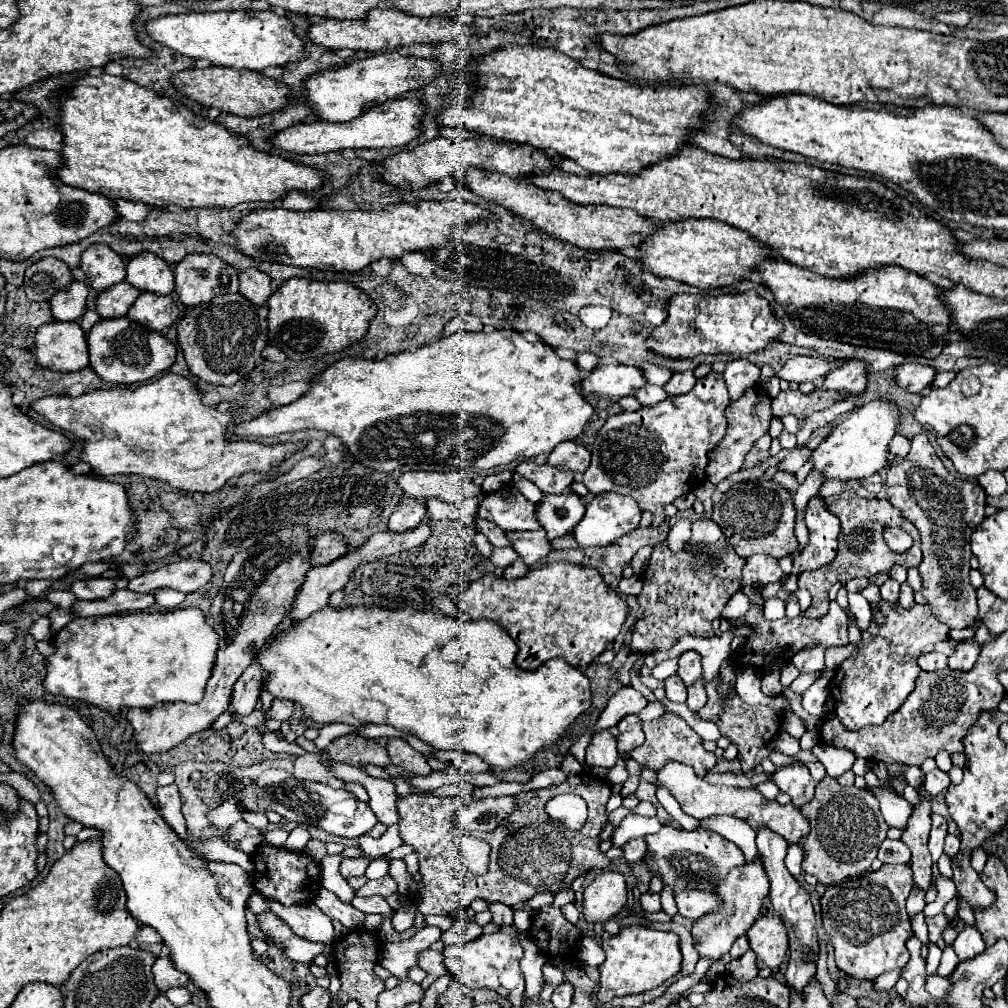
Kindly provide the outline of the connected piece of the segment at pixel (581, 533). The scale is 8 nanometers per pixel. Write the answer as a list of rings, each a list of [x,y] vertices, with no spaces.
[[[616,492],[596,494],[586,504],[586,516],[574,528],[574,538],[580,548],[608,546],[622,534],[632,532],[640,518],[642,510],[632,496],[622,496]]]

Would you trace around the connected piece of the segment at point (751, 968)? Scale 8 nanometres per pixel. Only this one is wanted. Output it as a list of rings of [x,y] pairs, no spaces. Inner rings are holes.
[[[748,950],[746,954],[742,954],[736,960],[730,960],[726,964],[726,972],[730,976],[734,976],[740,982],[748,982],[752,978],[758,976],[758,968],[756,968],[756,954],[752,950]]]

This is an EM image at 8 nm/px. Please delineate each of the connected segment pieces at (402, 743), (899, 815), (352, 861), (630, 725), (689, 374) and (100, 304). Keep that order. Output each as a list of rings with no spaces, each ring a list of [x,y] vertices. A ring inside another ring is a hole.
[[[390,738],[386,744],[386,750],[388,750],[392,764],[400,766],[402,770],[406,770],[410,774],[426,776],[432,772],[426,758],[420,752],[416,752],[404,738]]]
[[[876,786],[876,788],[872,788],[872,792],[874,792],[876,800],[880,802],[880,812],[882,812],[884,820],[888,822],[888,826],[904,828],[910,812],[912,812],[912,806],[904,798],[904,794],[896,792],[892,786],[888,786],[888,788]]]
[[[342,858],[340,874],[344,878],[348,878],[348,876],[362,876],[366,872],[368,864],[370,864],[368,858]]]
[[[628,714],[618,722],[618,750],[620,752],[630,752],[632,748],[640,746],[644,742],[644,732],[642,732],[642,720],[638,714]]]
[[[684,370],[684,372],[676,372],[670,382],[664,386],[664,390],[672,396],[672,394],[684,394],[688,392],[692,386],[696,384],[696,376],[692,370]]]
[[[118,282],[112,288],[108,288],[108,290],[98,294],[98,298],[96,298],[96,312],[100,314],[100,318],[126,316],[128,308],[132,306],[132,302],[136,300],[138,294],[140,294],[140,290],[132,288],[132,284]]]

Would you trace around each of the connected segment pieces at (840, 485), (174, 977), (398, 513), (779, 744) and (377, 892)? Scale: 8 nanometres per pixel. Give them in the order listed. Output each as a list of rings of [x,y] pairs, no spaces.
[[[832,478],[832,480],[826,480],[826,482],[822,484],[822,488],[820,488],[818,494],[820,494],[822,498],[828,498],[828,496],[832,496],[832,494],[842,494],[846,488],[848,488],[848,482],[838,480],[838,478]]]
[[[158,956],[154,966],[152,966],[152,972],[154,972],[156,986],[162,992],[176,988],[176,986],[188,986],[188,982],[190,982],[188,974],[174,968],[174,962],[170,960],[170,956]]]
[[[402,496],[400,502],[396,504],[392,516],[390,516],[388,530],[404,532],[404,530],[414,528],[416,524],[420,524],[424,518],[426,518],[426,504],[424,504],[424,500]]]
[[[784,730],[778,732],[774,744],[776,744],[776,750],[782,752],[782,754],[786,754],[786,756],[796,756],[796,754],[802,750],[802,748],[800,748],[800,740],[792,738],[792,736],[790,736],[788,732],[784,732]]]
[[[384,876],[380,880],[368,880],[362,888],[356,890],[356,896],[390,896],[396,892],[396,882],[390,876]]]

